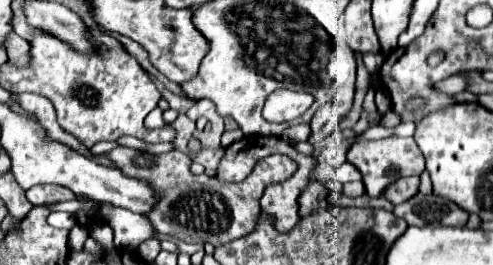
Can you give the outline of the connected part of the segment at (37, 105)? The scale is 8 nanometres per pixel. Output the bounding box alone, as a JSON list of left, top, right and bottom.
[16,92,88,154]

